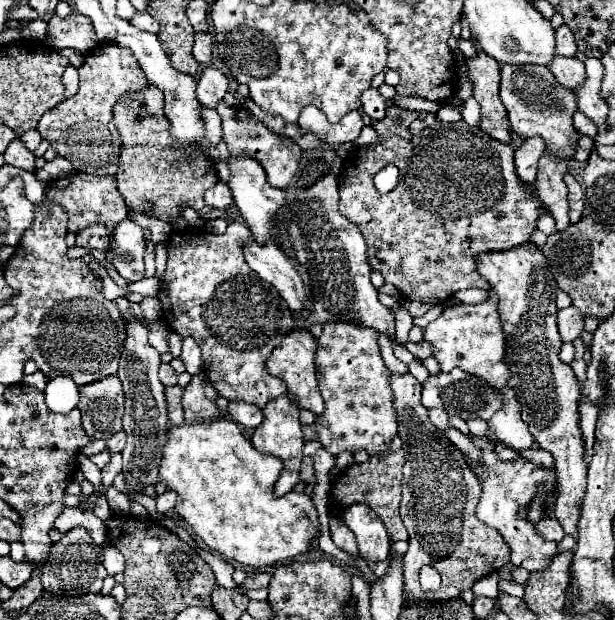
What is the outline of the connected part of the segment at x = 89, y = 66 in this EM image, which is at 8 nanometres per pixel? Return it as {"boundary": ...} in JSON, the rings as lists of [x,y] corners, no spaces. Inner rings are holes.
{"boundary":[[[104,43],[104,45],[96,47],[94,51],[90,51],[86,55],[84,65],[78,69],[78,73],[80,73],[78,93],[74,97],[66,99],[64,103],[56,105],[50,113],[42,115],[42,119],[38,121],[38,131],[42,133],[42,137],[48,139],[50,145],[60,145],[60,149],[64,149],[64,145],[68,145],[68,129],[72,129],[72,125],[76,125],[76,121],[100,121],[100,125],[108,125],[108,129],[112,129],[112,137],[120,137],[116,133],[116,125],[112,121],[112,109],[114,109],[116,101],[124,93],[140,91],[140,89],[146,89],[146,85],[148,85],[142,69],[136,65],[132,53],[126,47],[112,45],[112,43]]]}

